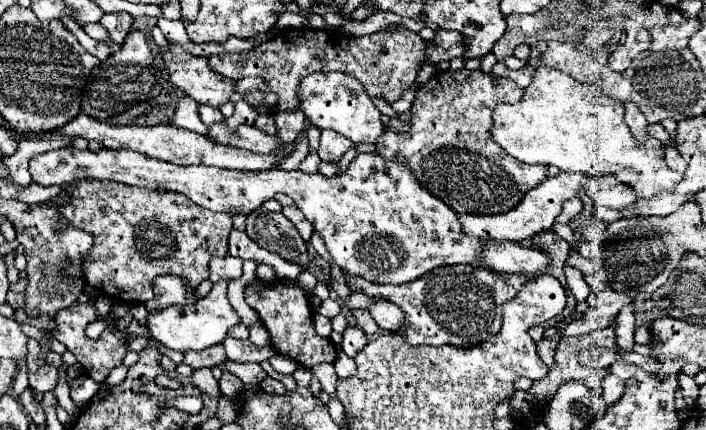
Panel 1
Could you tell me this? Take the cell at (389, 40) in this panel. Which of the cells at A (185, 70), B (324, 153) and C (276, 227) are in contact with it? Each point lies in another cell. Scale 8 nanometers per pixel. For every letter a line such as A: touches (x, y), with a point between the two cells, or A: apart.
A: touches (219, 73)
B: apart
C: apart

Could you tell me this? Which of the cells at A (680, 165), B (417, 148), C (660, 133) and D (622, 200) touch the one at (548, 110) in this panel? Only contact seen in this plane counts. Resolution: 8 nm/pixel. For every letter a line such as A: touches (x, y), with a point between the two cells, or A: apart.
A: touches (668, 166)
B: touches (500, 145)
C: touches (657, 139)
D: touches (616, 179)

